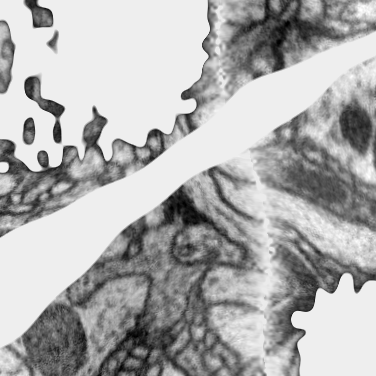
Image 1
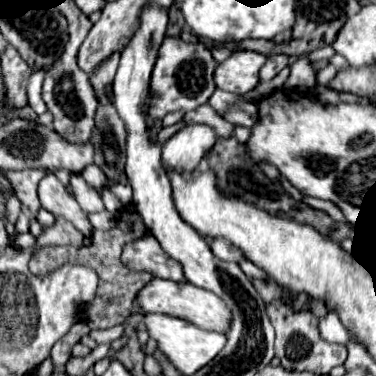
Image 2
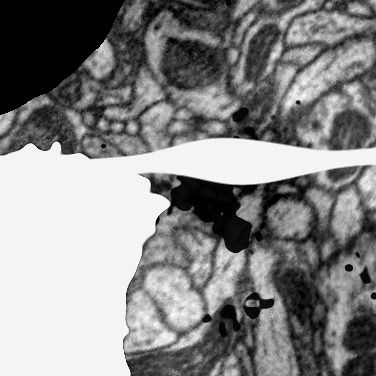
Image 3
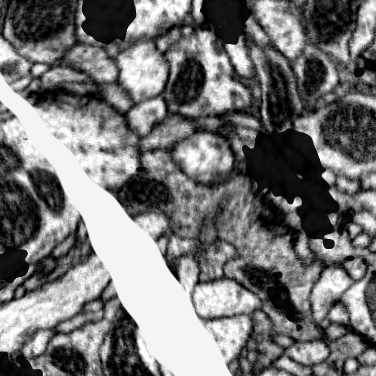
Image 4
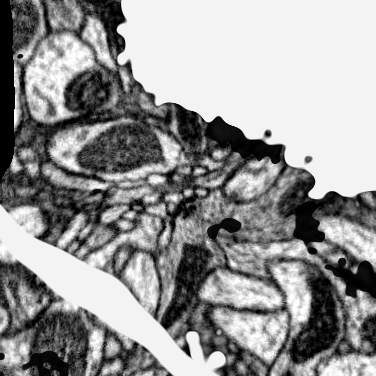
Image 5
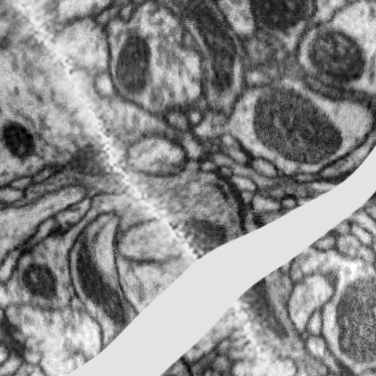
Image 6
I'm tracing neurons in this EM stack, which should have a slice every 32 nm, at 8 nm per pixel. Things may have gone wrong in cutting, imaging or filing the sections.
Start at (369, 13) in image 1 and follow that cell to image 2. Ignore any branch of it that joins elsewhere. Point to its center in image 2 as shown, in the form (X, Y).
(363, 81)

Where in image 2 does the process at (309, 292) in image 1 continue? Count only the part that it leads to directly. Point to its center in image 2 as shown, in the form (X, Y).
(253, 344)

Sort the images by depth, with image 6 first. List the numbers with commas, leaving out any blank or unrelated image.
6, 5, 4, 3, 2, 1

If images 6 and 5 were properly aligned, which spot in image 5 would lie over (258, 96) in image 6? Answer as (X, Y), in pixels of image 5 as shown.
(159, 133)

